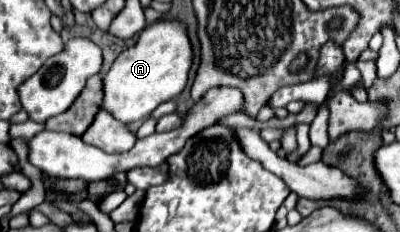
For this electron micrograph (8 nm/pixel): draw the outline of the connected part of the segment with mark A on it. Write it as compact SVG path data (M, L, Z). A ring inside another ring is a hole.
M177 19L151 23L141 31L135 47L123 51L103 77L105 97L101 109L111 111L121 123L147 119L159 103L175 99L185 89L191 65L193 45L187 35L187 25Z

